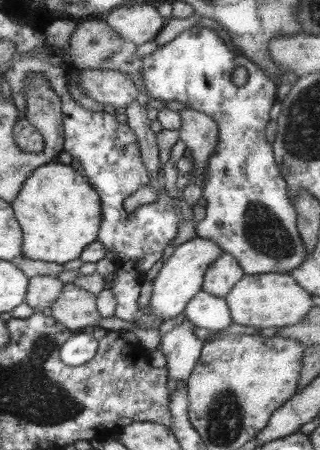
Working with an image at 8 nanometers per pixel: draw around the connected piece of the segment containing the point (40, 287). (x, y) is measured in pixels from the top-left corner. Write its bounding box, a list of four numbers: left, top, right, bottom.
[25,275,64,312]

